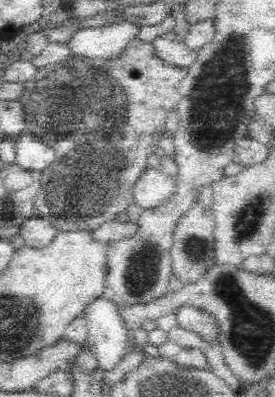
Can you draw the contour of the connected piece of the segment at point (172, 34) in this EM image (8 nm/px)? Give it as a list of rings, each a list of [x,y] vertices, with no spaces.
[[[169,31],[161,37],[157,37],[153,43],[155,54],[167,64],[179,66],[180,68],[188,68],[195,63],[198,53],[188,49],[184,43],[184,35],[175,31]]]

